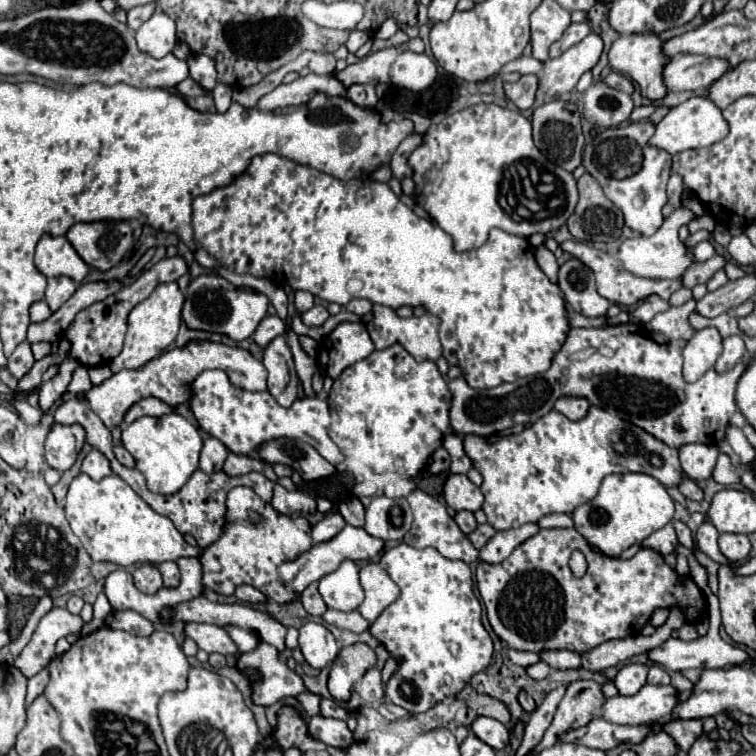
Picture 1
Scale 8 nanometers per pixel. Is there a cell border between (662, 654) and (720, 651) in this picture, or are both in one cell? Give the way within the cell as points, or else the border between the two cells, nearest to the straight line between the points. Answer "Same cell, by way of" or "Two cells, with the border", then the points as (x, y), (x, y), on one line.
Same cell, by way of (691, 650)

